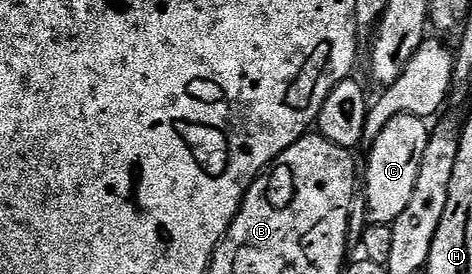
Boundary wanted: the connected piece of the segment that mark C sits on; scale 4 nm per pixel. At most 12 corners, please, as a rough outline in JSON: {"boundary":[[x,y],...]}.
{"boundary":[[393,117],[369,146],[366,215],[408,207],[430,129]]}

